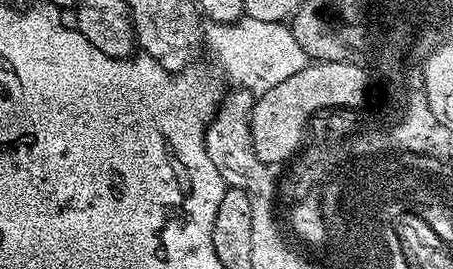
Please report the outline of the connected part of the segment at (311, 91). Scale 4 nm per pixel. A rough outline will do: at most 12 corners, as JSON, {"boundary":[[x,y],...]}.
{"boundary":[[308,62],[258,93],[257,158],[283,166],[304,116],[322,105],[357,110],[368,69]]}

